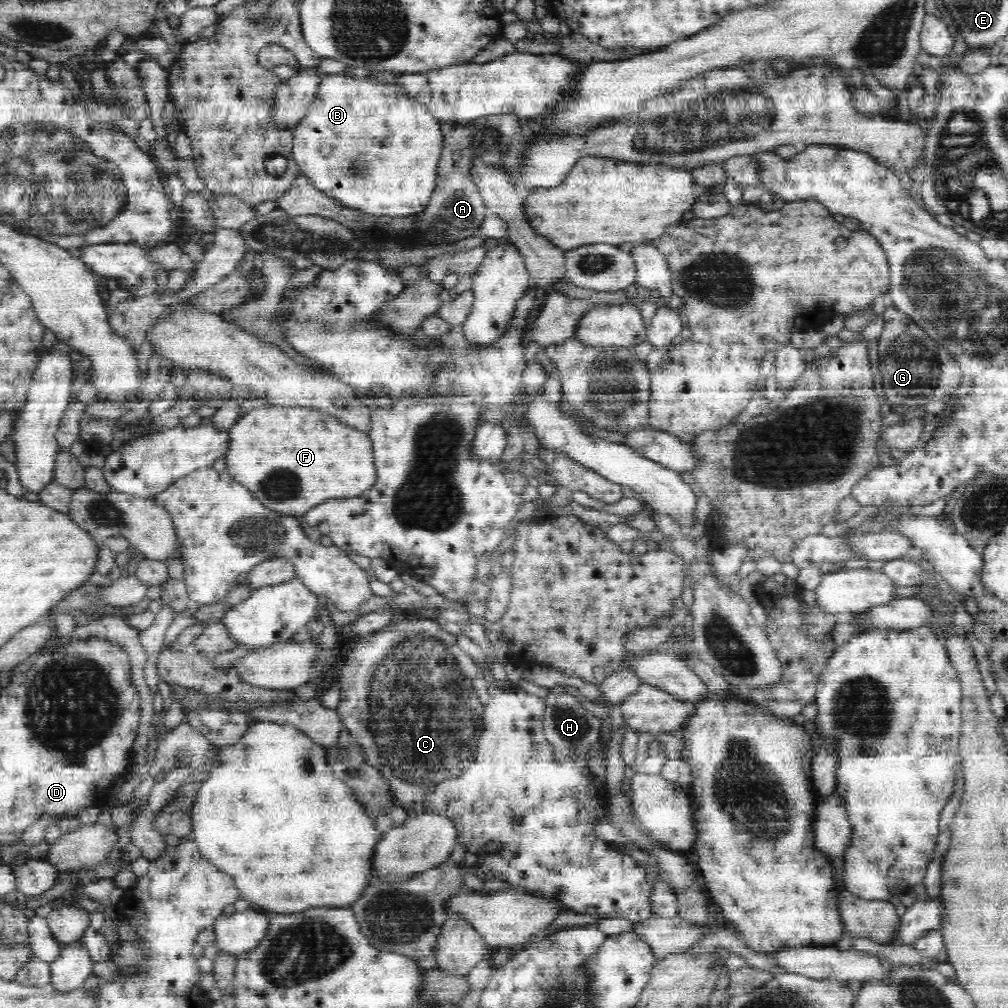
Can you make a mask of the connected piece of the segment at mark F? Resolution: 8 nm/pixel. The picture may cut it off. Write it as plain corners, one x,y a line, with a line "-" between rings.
258,402
248,414
233,423
230,439
232,446
225,456
227,471
244,486
252,486
256,498
266,506
286,514
302,515
312,506
332,498
361,496
379,481
369,432
340,422
338,416
326,416
324,424
324,410
319,408
308,408
301,404

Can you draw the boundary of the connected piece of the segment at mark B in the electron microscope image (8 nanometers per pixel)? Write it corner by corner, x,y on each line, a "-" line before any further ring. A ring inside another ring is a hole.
332,74
326,76
309,108
308,114
297,123
293,128
293,155
299,164
301,174
306,175
318,190
325,192
328,196
341,200
346,206
363,210
376,216
408,216
414,212
420,212
424,208
430,194
436,186
437,168
443,153
445,136
442,134
442,122
431,113
430,107
422,99
408,92
404,84
396,82
395,84
382,84
377,82
372,76
366,78
352,78
347,74

